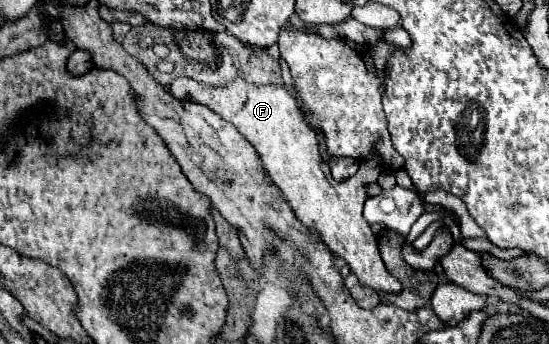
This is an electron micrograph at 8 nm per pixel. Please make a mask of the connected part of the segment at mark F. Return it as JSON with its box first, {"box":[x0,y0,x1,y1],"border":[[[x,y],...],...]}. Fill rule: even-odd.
{"box":[169,77,401,294],"border":[[[177,77],[171,82],[169,90],[177,100],[209,106],[223,120],[231,122],[255,146],[267,176],[283,192],[295,216],[307,228],[313,228],[321,234],[321,240],[327,244],[327,248],[331,248],[333,254],[349,264],[351,272],[363,286],[387,294],[401,292],[399,280],[387,272],[381,260],[377,236],[363,218],[367,184],[377,182],[379,174],[383,172],[383,164],[375,156],[363,160],[361,168],[351,180],[333,180],[329,164],[325,164],[321,158],[317,134],[307,126],[307,122],[303,122],[299,106],[287,88],[243,84],[243,80],[239,80],[239,84],[231,84],[231,88],[211,88],[188,77]]]}

